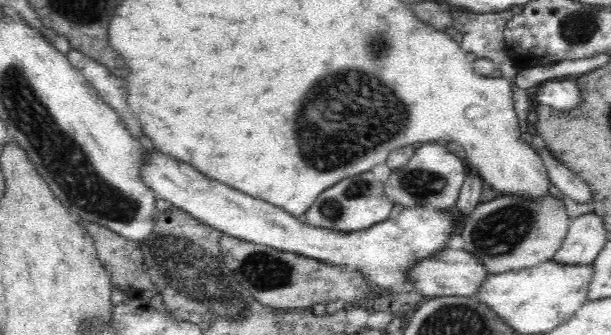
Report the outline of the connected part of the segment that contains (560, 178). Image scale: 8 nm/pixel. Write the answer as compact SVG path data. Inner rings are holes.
M536 137L535 141L537 146L541 146L538 152L539 157L545 164L548 178L555 184L555 187L565 198L570 197L575 203L586 203L591 206L592 195L589 195L589 185L585 185L575 173L571 173L567 167L553 158L553 154L545 148L539 137Z

